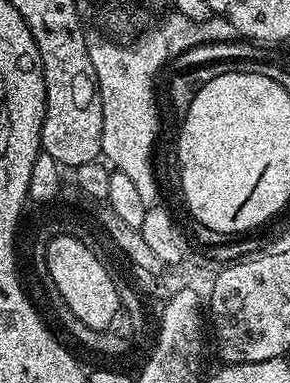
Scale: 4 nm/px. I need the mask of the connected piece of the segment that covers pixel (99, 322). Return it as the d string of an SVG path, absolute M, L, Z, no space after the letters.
M62 232L55 233L54 238L47 245L48 272L53 283L56 284L57 291L60 292L60 296L64 298L64 304L68 304L73 315L82 320L84 324L88 324L88 327L92 329L111 329L113 318L120 313L117 281L115 276L113 277L106 271L105 264L106 262L103 259L92 254L91 247L84 245L80 239L74 237L70 232L65 232L65 234L62 234Z

